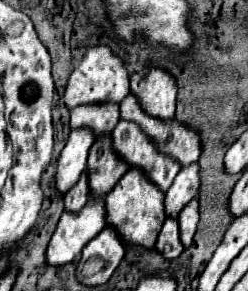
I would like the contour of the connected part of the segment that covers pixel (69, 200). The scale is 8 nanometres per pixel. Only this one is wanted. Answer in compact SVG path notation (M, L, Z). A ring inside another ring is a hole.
M85 173L75 183L75 187L67 191L67 195L63 199L65 199L65 211L69 211L69 213L79 213L85 207L87 199L89 199L89 187L87 187L87 175Z

